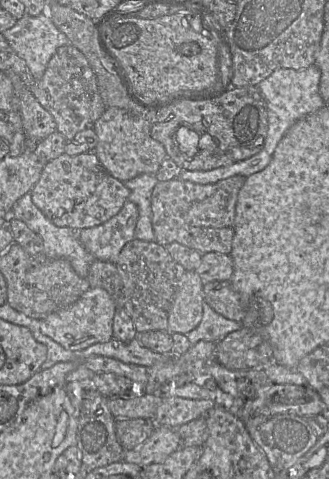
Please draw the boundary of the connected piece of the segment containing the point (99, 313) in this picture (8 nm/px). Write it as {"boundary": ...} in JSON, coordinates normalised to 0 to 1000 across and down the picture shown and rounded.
{"boundary":[[[274,601],[225,635],[149,656],[125,668],[122,687],[188,724],[249,733],[289,718],[331,714],[343,701],[343,666],[356,637],[310,601]]]}

